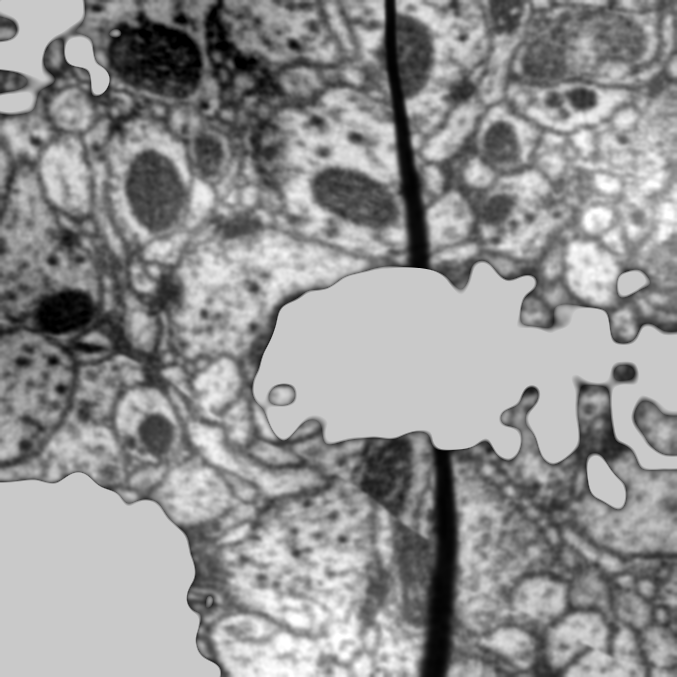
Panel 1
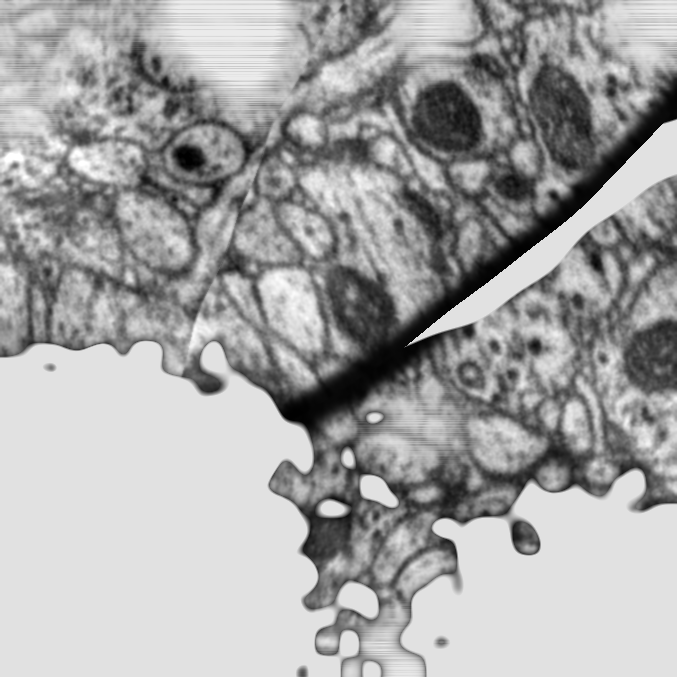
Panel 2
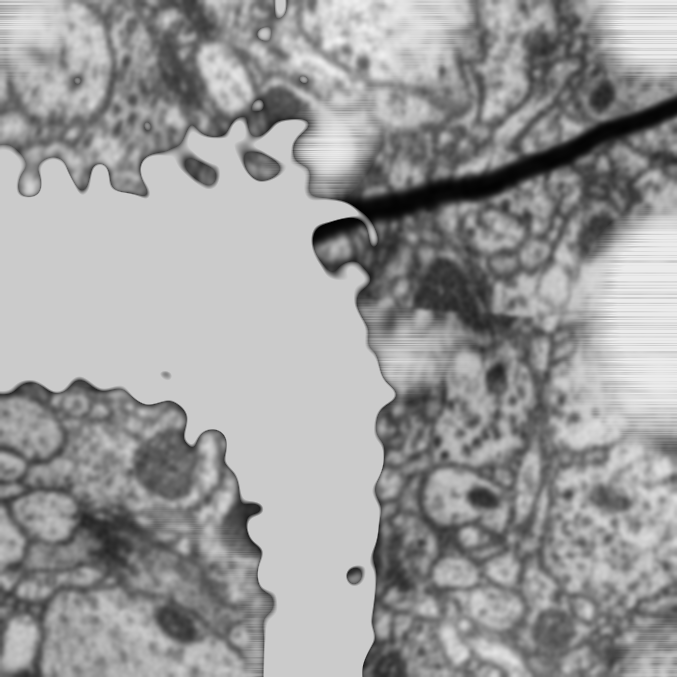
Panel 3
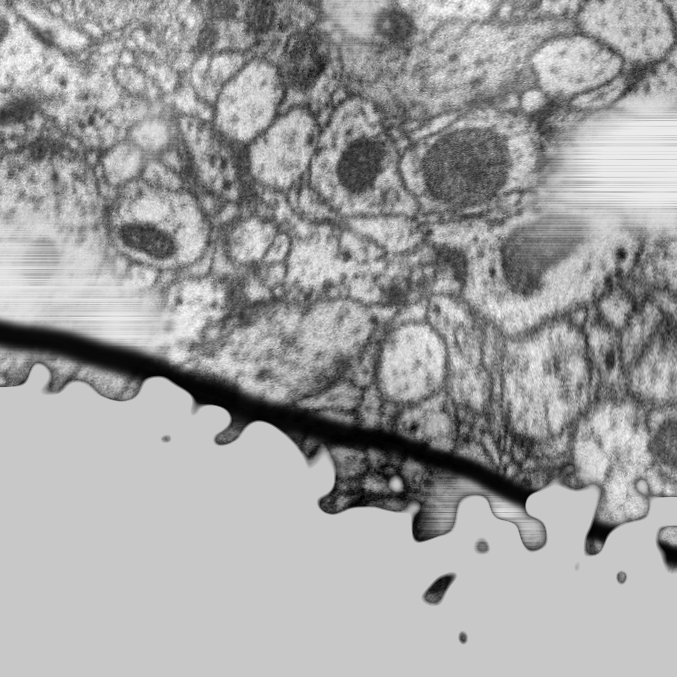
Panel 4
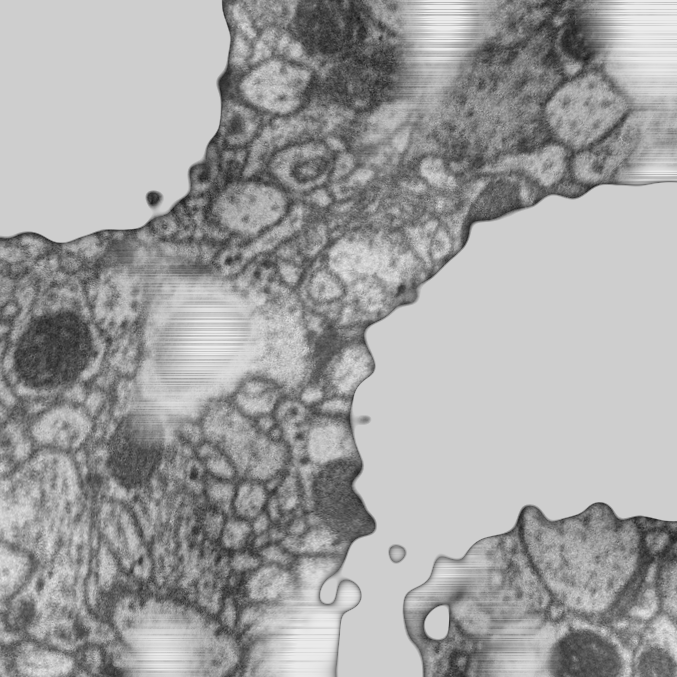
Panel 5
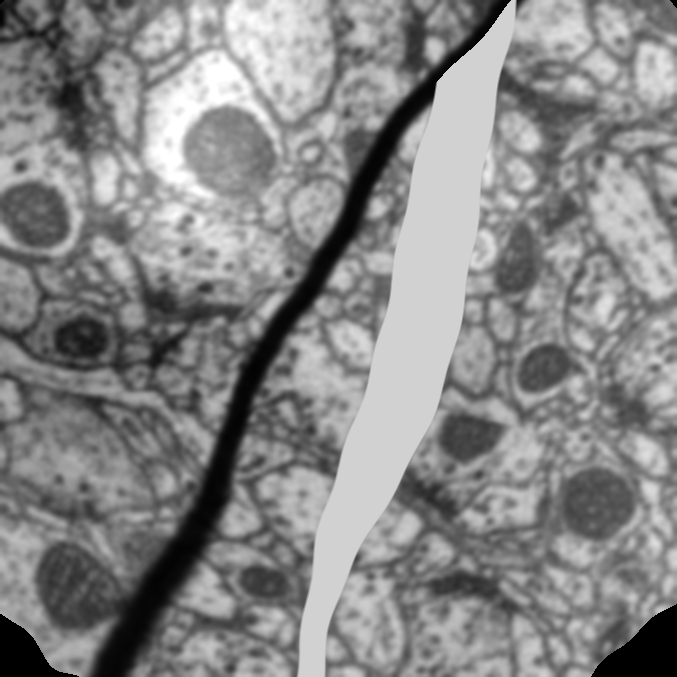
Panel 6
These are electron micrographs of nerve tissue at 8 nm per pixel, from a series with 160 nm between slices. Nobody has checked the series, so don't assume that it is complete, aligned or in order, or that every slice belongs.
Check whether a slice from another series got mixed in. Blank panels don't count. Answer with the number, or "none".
none

